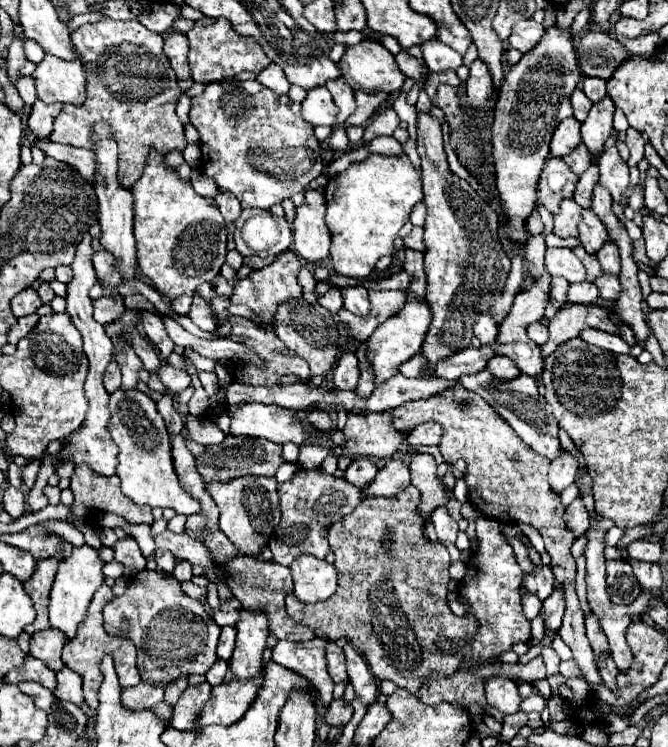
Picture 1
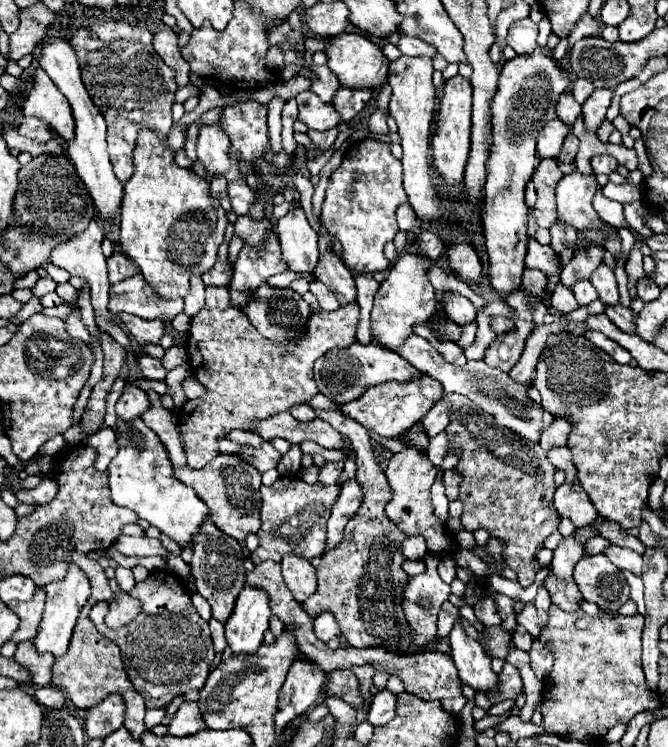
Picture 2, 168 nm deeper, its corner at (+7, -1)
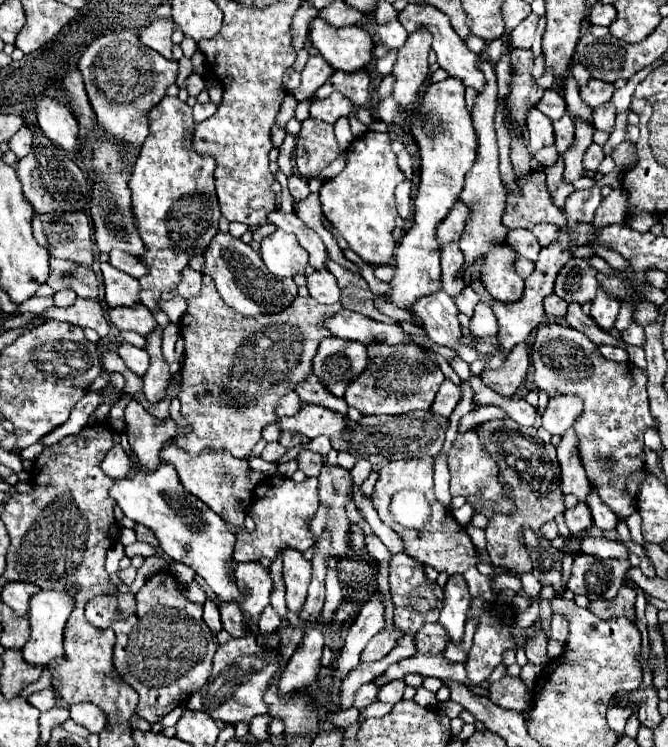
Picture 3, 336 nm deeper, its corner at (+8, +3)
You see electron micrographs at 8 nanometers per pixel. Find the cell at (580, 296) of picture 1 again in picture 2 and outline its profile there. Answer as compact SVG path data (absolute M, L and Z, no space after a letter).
M558 285L552 293L552 299L550 299L550 305L554 311L558 313L570 313L574 309L578 309L578 303L574 299L574 293L572 289L566 289L564 285Z

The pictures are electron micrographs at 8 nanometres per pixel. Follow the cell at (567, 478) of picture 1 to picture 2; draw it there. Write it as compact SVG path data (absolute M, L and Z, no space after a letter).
M554 417L554 421L544 429L542 439L540 439L540 447L544 451L552 449L552 447L562 447L566 445L566 439L570 435L570 419L564 417Z

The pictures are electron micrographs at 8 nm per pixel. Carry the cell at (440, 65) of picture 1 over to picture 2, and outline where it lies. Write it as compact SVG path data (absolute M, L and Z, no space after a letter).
M400 35L400 41L396 45L400 49L402 55L426 55L426 57L434 57L436 49L428 43L422 43L422 39L416 37L408 37L408 35Z

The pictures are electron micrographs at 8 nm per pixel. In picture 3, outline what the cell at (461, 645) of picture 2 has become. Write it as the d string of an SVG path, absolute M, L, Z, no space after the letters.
M451 575L443 589L445 589L445 599L443 599L439 623L447 631L451 643L459 645L463 641L463 627L467 621L471 593L461 575Z

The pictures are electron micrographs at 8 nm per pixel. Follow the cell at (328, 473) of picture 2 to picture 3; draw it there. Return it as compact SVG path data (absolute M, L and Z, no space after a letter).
M303 449L297 457L299 461L299 469L307 475L307 477L317 477L321 473L321 469L325 467L325 459L319 453L313 453L309 449Z

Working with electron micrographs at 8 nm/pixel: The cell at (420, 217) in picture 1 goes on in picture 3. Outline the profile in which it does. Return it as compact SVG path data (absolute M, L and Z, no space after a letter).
M403 181L401 185L397 185L395 189L395 197L397 197L397 211L399 217L407 219L411 213L411 181Z

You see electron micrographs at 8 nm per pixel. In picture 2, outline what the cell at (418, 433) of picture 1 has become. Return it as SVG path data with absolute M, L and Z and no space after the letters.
M440 399L422 419L424 431L428 433L428 437L434 437L438 433L442 433L446 429L446 425L450 423L450 411L448 411L448 399Z

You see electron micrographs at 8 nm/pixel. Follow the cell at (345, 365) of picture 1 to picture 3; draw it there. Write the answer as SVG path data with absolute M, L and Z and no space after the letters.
M327 337L319 345L319 351L313 359L313 373L331 395L343 397L343 389L367 369L367 363L367 347L361 343Z

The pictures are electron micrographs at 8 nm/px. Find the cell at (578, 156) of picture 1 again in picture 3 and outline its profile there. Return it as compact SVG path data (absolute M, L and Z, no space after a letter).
M565 113L559 121L553 121L553 127L555 127L555 147L557 147L557 153L563 155L573 145L573 139L575 139L573 119Z

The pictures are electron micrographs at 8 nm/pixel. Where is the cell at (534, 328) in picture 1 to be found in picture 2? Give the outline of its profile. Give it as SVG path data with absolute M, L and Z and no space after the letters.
M494 315L492 317L492 329L494 329L494 333L496 335L504 335L506 331L510 331L510 329L514 329L514 325L512 325L512 321L508 319L508 317L504 317L504 315Z

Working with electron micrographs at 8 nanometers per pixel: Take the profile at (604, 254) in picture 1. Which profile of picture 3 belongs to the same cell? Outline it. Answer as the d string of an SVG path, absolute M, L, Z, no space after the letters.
M601 287L597 289L597 297L593 299L593 307L591 307L591 317L599 323L599 327L603 327L605 331L611 331L619 313L619 299L615 299L611 293L601 291Z

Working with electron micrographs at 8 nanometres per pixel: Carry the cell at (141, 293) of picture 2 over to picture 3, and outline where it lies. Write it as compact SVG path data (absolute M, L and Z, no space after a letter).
M101 263L103 283L105 283L105 301L109 307L133 307L139 303L139 281L109 263Z

